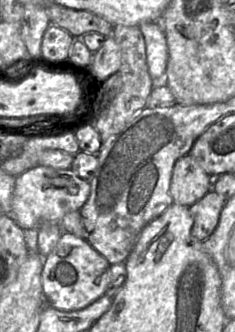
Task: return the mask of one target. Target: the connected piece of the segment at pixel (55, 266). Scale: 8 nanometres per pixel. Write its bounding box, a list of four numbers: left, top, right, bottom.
[42,232,110,311]

